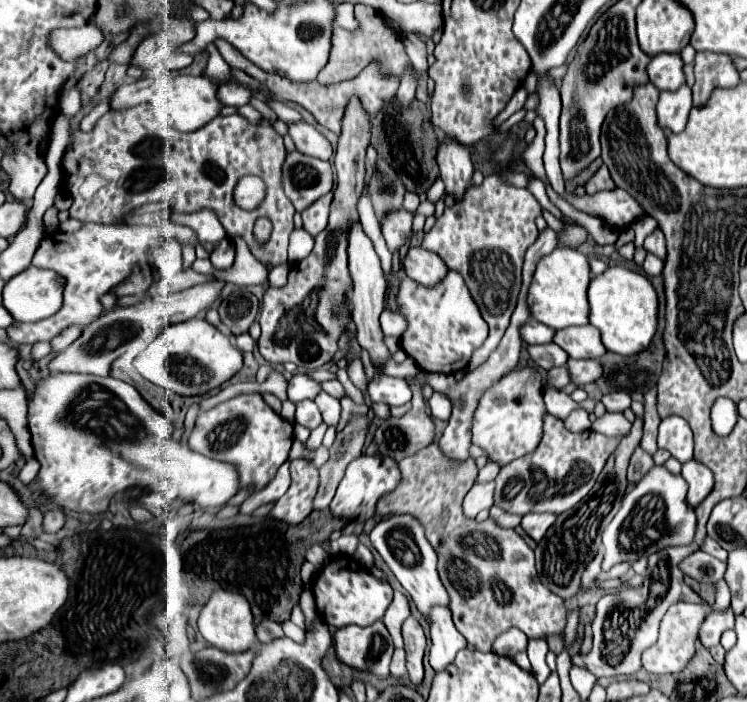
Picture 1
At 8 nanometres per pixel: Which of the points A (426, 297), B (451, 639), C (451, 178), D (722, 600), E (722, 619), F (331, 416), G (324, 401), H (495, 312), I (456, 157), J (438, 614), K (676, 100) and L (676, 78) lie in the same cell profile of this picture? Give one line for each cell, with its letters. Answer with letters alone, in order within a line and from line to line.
A
B J
C I
D
E
F G
H
K
L

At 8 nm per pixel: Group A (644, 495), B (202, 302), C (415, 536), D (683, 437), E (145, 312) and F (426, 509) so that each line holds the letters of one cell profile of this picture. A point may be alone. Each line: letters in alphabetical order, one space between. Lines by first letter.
A
B E
C
D
F

